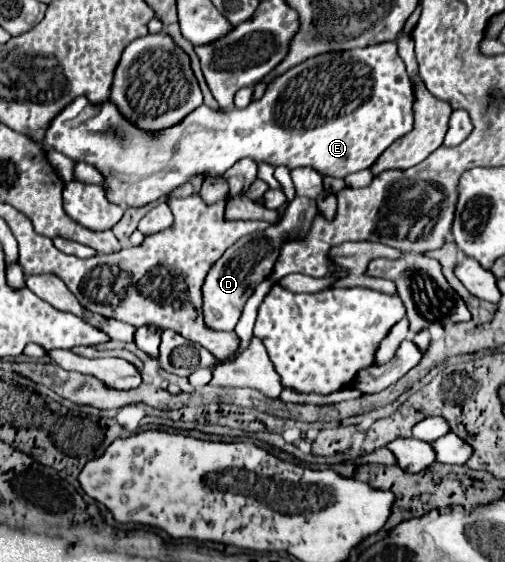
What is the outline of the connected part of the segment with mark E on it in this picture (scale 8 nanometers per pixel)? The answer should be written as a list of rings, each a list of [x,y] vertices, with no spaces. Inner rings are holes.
[[[388,41],[364,49],[330,51],[306,59],[304,63],[298,63],[296,67],[274,77],[268,83],[262,99],[252,101],[248,107],[222,113],[202,105],[192,111],[182,121],[182,125],[170,127],[160,133],[144,133],[136,129],[120,115],[116,105],[110,101],[90,105],[88,99],[76,97],[68,107],[64,107],[64,111],[60,111],[52,119],[52,125],[48,125],[40,145],[44,151],[54,149],[74,161],[94,165],[106,177],[112,203],[140,207],[164,197],[174,187],[188,183],[188,177],[194,173],[208,171],[210,177],[220,177],[242,157],[250,157],[256,163],[268,163],[274,167],[312,167],[330,177],[346,177],[360,169],[370,169],[396,139],[412,131],[412,105],[412,83],[406,75],[402,59],[396,53],[396,43]]]

